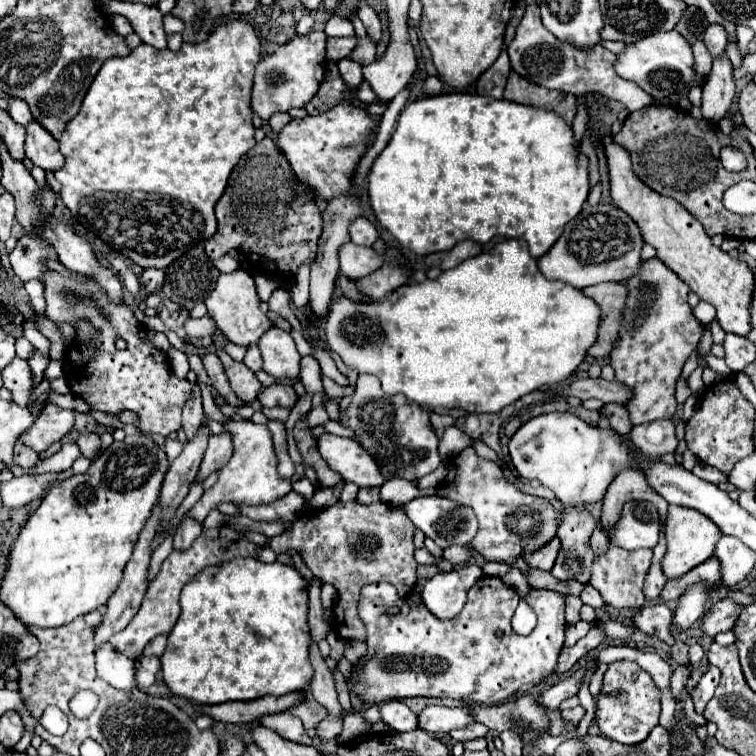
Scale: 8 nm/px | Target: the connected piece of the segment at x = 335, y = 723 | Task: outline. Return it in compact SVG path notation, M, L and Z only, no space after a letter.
M325 717L319 727L317 727L317 735L323 739L323 741L329 741L329 739L335 739L339 733L343 731L343 721L339 717Z

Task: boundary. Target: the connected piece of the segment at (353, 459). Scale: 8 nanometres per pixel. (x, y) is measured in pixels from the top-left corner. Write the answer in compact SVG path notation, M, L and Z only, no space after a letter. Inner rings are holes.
M325 433L319 437L317 447L327 465L341 473L345 481L359 487L381 487L385 483L379 463L363 445L355 443L355 439Z

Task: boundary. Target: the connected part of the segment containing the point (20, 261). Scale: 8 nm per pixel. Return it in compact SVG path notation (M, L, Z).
M25 235L17 241L17 247L9 255L9 259L15 275L21 281L29 281L29 279L43 279L43 273L49 271L45 267L45 259L57 259L57 255L43 239Z

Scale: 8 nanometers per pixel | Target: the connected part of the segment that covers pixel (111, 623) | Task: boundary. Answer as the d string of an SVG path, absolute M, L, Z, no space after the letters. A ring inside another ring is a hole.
M159 505L153 509L153 517L149 517L137 545L135 545L135 551L133 551L133 557L129 559L129 563L125 565L123 569L123 579L119 583L119 587L113 591L113 595L109 597L109 601L105 603L107 611L105 611L105 617L103 617L103 623L99 625L99 628L95 632L94 641L97 647L100 647L103 643L109 641L109 637L117 631L121 631L133 617L135 613L139 611L139 605L143 601L143 595L147 591L147 569L149 569L149 561L151 561L151 541L155 539L157 535L157 525L159 525Z

